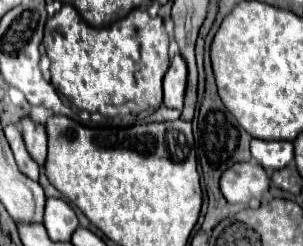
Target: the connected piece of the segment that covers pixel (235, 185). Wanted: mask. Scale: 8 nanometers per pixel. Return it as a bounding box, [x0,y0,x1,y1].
[220,162,270,204]

